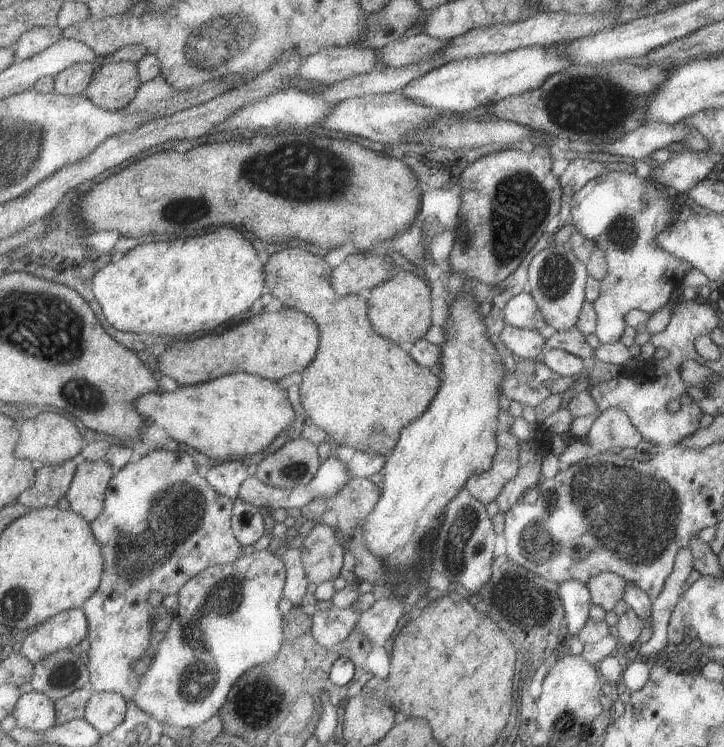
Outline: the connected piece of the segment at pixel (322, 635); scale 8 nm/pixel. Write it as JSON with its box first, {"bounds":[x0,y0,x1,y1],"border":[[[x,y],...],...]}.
{"bounds":[313,607,362,648],"border":[[[353,607],[316,611],[313,615],[315,638],[327,648],[336,648],[357,628],[362,614]]]}

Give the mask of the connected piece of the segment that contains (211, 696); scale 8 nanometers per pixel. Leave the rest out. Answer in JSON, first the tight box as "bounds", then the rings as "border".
{"bounds":[134,549,287,730],"border":[[[267,549],[255,551],[253,554],[241,557],[229,564],[215,565],[206,568],[197,576],[191,578],[191,580],[188,580],[187,584],[182,586],[182,589],[177,593],[179,606],[175,611],[176,617],[173,624],[170,626],[170,631],[167,632],[165,640],[159,642],[157,654],[149,672],[141,676],[139,690],[134,696],[134,701],[139,705],[139,708],[152,714],[163,724],[173,725],[179,729],[193,728],[195,730],[196,727],[203,724],[206,720],[209,720],[213,715],[219,715],[224,704],[227,702],[230,690],[234,687],[234,684],[237,683],[237,678],[239,678],[243,672],[247,672],[249,668],[253,668],[255,664],[260,665],[274,661],[282,650],[284,641],[284,614],[281,612],[281,608],[279,608],[279,600],[283,598],[285,582],[287,582],[287,565],[285,561],[278,554]]]}

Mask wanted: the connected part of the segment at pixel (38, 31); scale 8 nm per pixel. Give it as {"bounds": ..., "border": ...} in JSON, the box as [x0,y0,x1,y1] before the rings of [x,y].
{"bounds":[13,27,64,61],"border":[[[31,27],[23,36],[20,36],[17,44],[13,46],[16,60],[24,61],[41,54],[52,44],[59,42],[64,36],[64,30],[57,27]]]}

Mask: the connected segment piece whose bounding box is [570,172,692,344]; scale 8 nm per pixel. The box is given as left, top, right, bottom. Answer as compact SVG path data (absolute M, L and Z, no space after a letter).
M603 172L573 193L571 226L604 252L607 265L607 274L599 282L599 297L592 303L596 314L593 334L600 344L620 340L626 327L623 316L629 310L651 315L667 304L671 292L691 270L686 260L664 251L655 242L659 231L677 220L675 198L665 198L649 178L627 172Z

